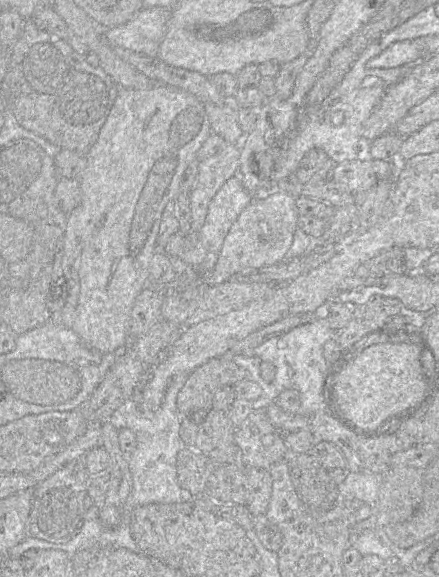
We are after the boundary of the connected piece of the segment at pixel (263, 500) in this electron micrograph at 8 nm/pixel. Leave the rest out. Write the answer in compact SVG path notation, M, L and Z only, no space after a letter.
M259 467L245 468L249 496L246 506L254 515L265 515L272 494L272 477L268 469Z

